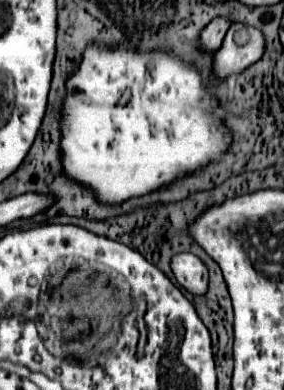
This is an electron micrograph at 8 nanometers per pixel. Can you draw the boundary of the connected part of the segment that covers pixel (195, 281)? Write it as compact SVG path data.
M179 253L171 259L171 271L177 279L177 283L187 289L193 295L203 295L207 291L207 267L201 263L201 259L193 253Z

